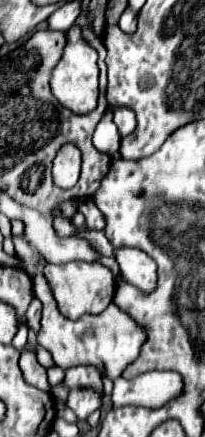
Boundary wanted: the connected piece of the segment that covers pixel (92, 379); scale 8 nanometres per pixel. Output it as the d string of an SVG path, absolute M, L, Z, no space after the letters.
M78 366L66 370L66 384L68 388L90 388L102 394L102 378L92 370L92 366Z

